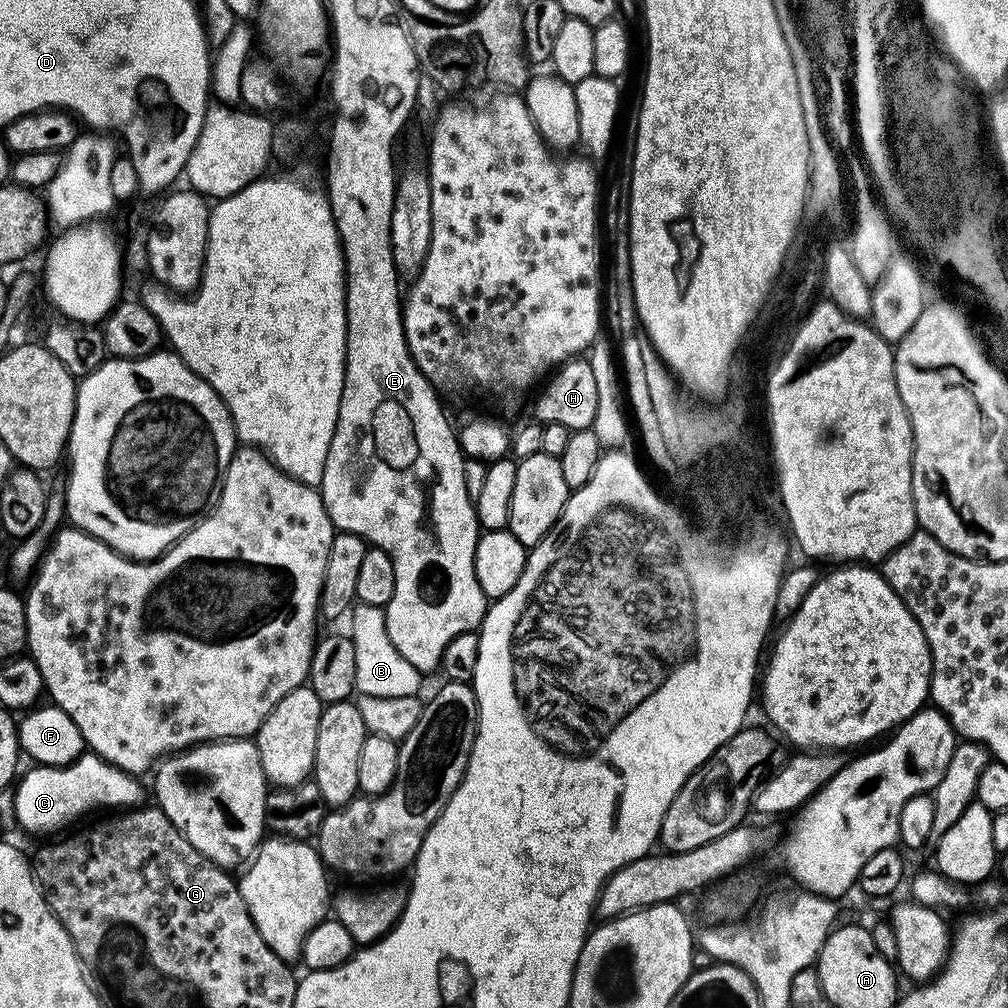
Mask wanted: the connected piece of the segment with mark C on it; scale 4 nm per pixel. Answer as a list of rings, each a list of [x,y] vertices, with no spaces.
[[[83,754],[71,764],[60,767],[32,766],[28,773],[21,775],[14,784],[14,810],[16,811],[16,823],[28,832],[56,832],[67,824],[75,822],[79,816],[92,812],[95,808],[112,808],[108,810],[127,810],[139,805],[140,784],[135,775],[123,772],[120,768],[95,754]]]

